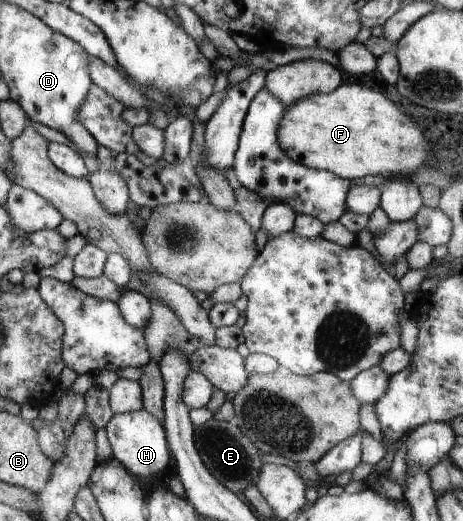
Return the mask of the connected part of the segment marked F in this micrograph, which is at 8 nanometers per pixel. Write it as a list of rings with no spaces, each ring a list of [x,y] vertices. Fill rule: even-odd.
[[[341,84],[334,92],[306,96],[285,108],[278,144],[290,160],[349,181],[390,173],[406,175],[430,160],[428,140],[416,122],[384,94],[356,84]]]

